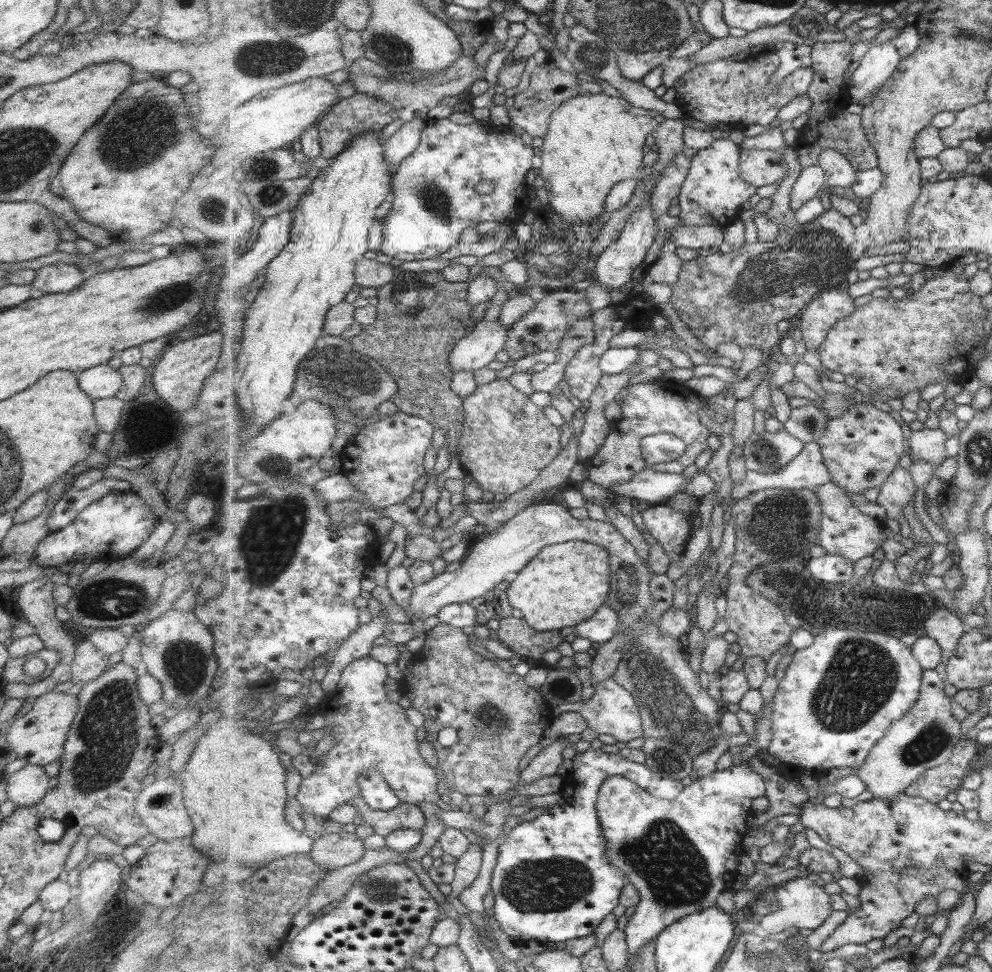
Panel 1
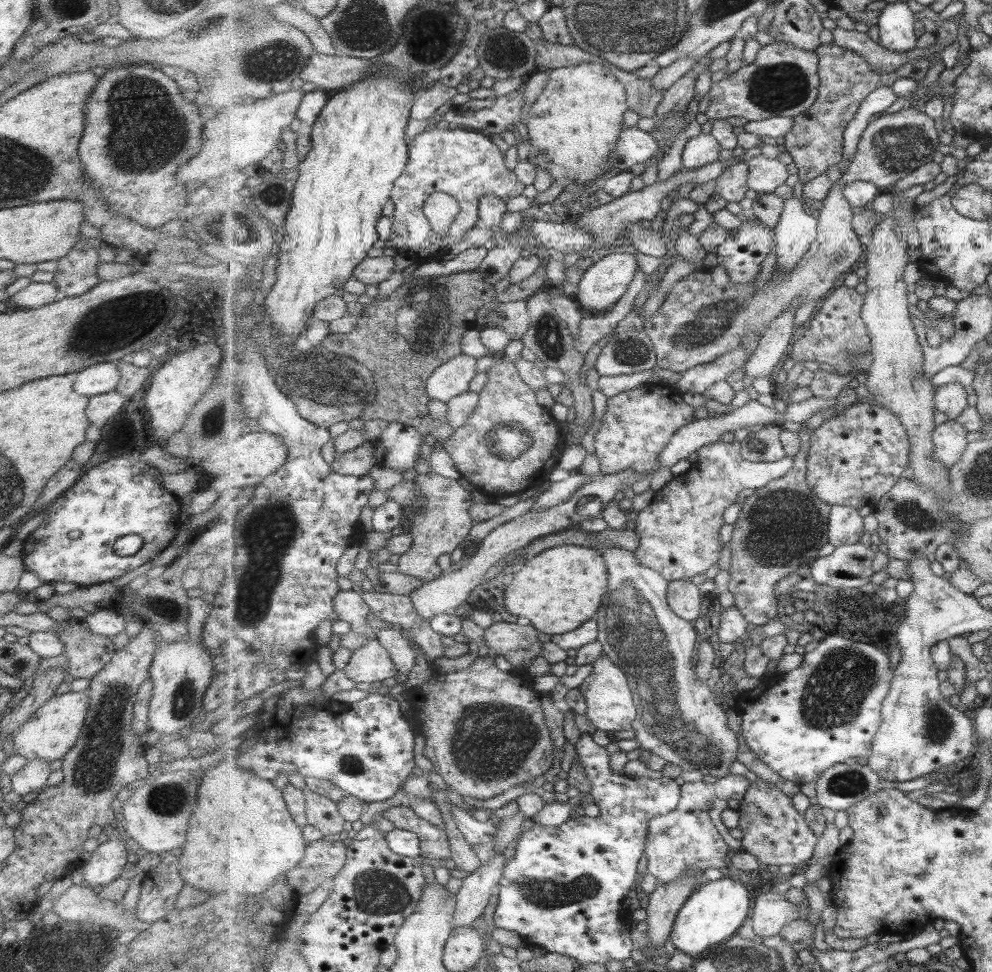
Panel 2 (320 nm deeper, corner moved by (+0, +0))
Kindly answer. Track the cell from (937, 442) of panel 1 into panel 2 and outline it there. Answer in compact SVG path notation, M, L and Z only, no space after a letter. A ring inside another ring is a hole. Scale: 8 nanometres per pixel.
M947 420L941 423L933 435L936 444L934 459L949 468L957 464L970 445L967 436L969 436L969 429L958 421Z

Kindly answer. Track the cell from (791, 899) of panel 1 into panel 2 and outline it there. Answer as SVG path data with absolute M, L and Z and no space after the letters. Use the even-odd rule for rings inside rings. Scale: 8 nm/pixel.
M779 893L760 894L754 901L751 925L753 932L760 937L776 937L790 922L799 920L795 904Z

